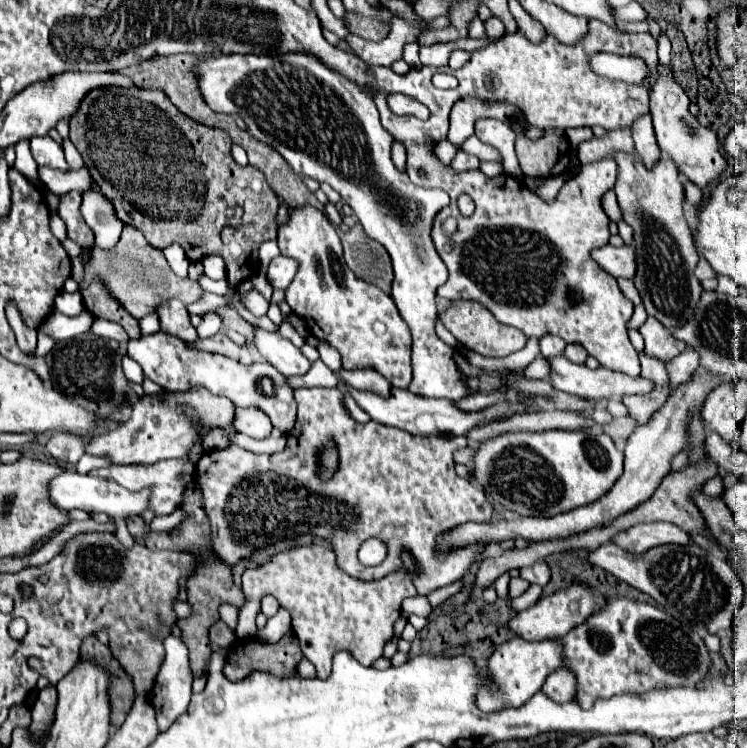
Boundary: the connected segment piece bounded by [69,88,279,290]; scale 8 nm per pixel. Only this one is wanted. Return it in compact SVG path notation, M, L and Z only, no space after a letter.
M97 88L81 102L81 108L77 116L69 120L69 126L71 142L95 174L101 190L115 202L121 220L135 226L153 248L165 248L179 242L191 262L201 260L207 254L223 256L231 290L243 280L257 276L259 244L277 238L279 198L259 168L239 166L233 160L231 138L225 130L197 124L181 114L165 94L145 88Z

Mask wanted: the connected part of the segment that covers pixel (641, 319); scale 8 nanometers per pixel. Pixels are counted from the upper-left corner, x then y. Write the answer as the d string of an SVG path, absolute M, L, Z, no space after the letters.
M643 304L635 306L631 320L629 320L627 324L627 329L639 329L639 327L646 321L647 317L648 315Z

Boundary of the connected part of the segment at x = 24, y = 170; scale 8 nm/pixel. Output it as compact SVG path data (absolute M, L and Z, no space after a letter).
M17 144L15 146L15 152L17 152L17 158L15 158L15 168L21 172L21 174L27 174L29 178L35 178L37 180L37 162L33 160L31 152L29 152L29 144Z

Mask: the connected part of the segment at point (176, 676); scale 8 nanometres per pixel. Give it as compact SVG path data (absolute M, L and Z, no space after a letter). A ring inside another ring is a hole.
M177 636L165 638L165 660L157 674L151 706L157 712L157 724L167 730L189 706L193 672L189 668L189 650Z

